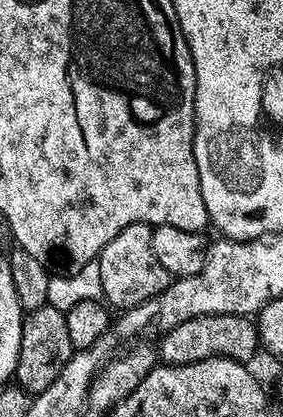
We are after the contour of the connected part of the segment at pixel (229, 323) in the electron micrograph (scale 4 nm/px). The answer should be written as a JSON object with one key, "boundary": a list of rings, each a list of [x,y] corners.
{"boundary":[[[209,314],[184,320],[184,324],[165,331],[161,337],[161,361],[172,366],[183,366],[209,358],[231,358],[234,362],[250,364],[253,363],[254,353],[260,350],[255,319],[244,314]]]}

